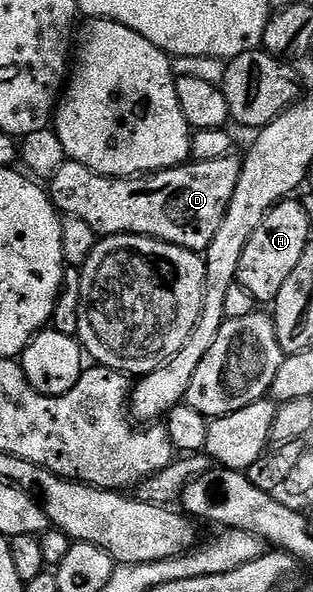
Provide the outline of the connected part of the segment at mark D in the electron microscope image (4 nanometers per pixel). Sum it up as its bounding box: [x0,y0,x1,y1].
[48,156,242,252]

